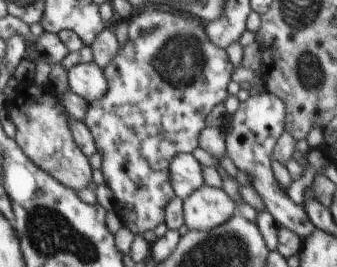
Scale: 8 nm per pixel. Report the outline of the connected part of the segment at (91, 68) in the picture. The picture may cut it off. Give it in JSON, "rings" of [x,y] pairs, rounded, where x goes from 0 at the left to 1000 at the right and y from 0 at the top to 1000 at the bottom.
{"rings":[[[237,236],[196,270],[205,333],[255,382],[285,378],[315,356],[320,311],[315,311],[306,258],[285,236]]]}

